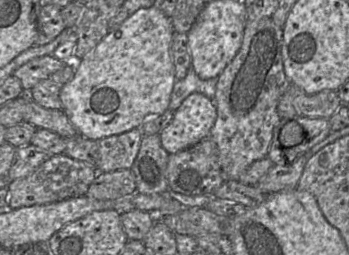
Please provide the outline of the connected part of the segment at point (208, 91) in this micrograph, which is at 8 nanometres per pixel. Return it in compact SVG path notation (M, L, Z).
M190 66L186 76L175 82L168 109L176 111L183 100L194 92L202 93L209 99L214 100L217 81L218 77L206 80L201 79L194 68Z

